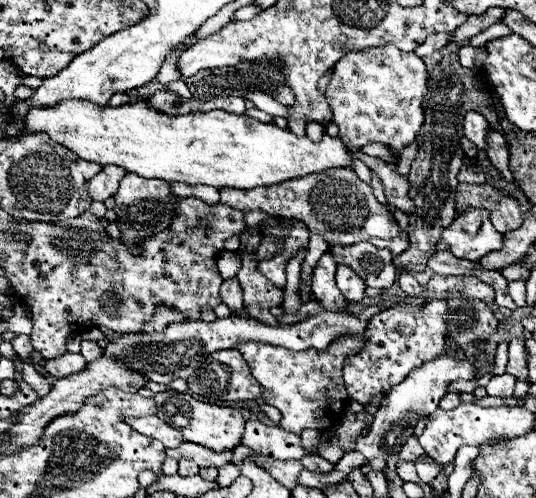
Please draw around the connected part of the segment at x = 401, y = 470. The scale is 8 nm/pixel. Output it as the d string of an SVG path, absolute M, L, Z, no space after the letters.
M398 462L398 468L396 468L398 476L406 482L406 480L418 480L418 474L416 474L416 468L414 468L414 462Z

